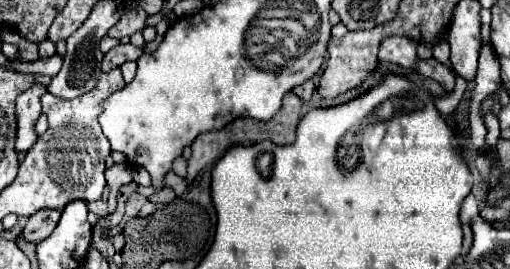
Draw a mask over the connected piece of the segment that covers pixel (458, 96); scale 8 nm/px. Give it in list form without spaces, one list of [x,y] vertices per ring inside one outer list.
[[[455,74],[456,87],[450,94],[443,96],[436,96],[436,107],[441,114],[442,117],[446,118],[450,114],[452,114],[459,102],[462,99],[462,96],[465,92],[465,88],[467,88],[467,84],[465,84],[465,80],[461,80],[457,74]]]

